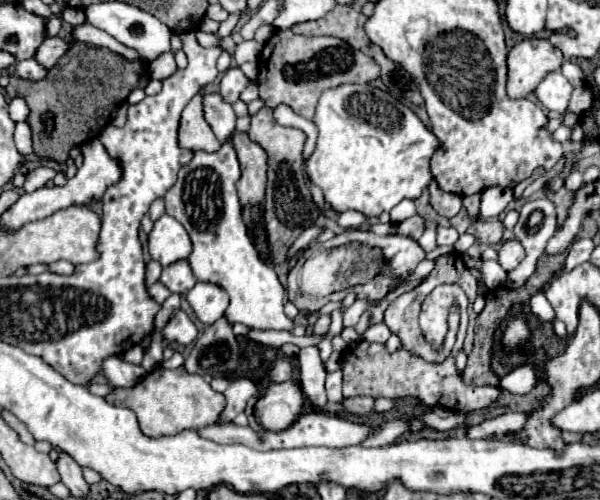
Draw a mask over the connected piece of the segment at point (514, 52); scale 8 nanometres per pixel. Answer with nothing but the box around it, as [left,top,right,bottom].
[508,40,562,98]

